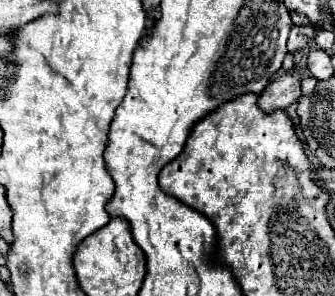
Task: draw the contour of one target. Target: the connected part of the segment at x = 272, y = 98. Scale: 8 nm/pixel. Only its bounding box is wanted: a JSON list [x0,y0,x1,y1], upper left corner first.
[259,73,301,113]

